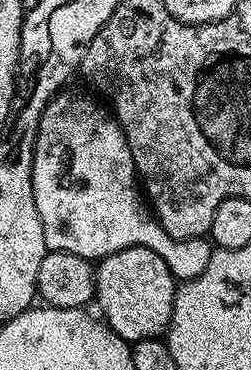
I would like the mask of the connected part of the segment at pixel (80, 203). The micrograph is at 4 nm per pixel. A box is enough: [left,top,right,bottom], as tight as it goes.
[33,92,212,282]

